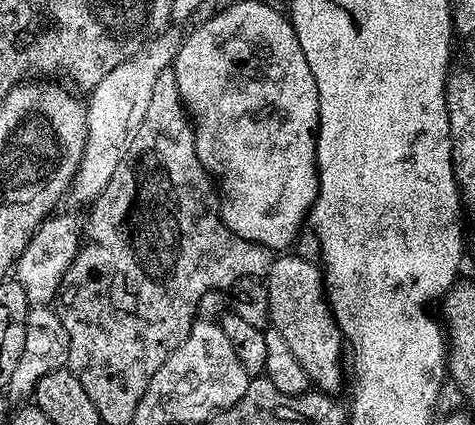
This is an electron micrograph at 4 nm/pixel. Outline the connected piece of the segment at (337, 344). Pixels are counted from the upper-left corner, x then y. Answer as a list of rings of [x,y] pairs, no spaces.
[[[280,254],[272,261],[272,269],[268,271],[266,277],[268,285],[268,297],[270,298],[270,321],[271,327],[286,338],[294,358],[306,370],[309,385],[313,389],[329,394],[336,394],[340,387],[346,384],[346,364],[340,361],[342,356],[342,333],[340,327],[336,325],[336,319],[332,316],[332,306],[328,303],[326,289],[324,287],[324,273],[315,263],[303,261],[295,254]]]

